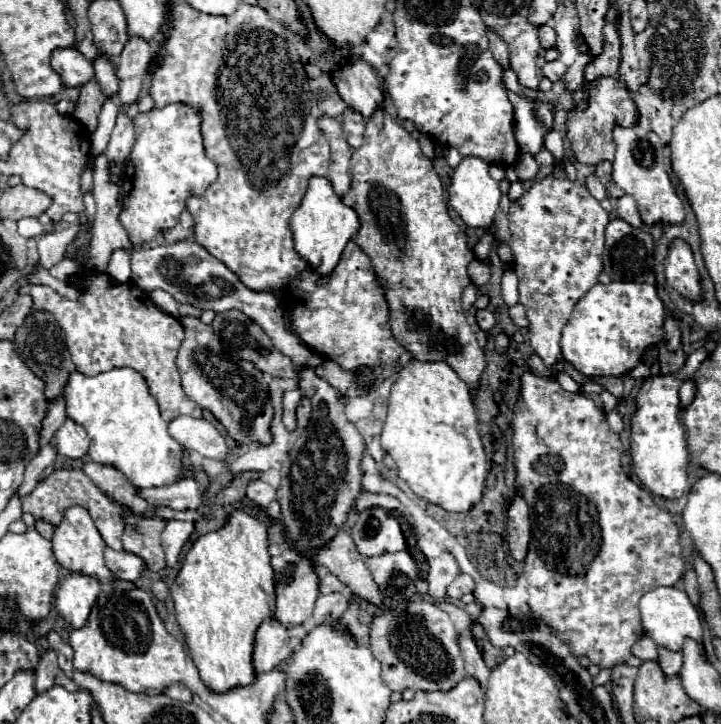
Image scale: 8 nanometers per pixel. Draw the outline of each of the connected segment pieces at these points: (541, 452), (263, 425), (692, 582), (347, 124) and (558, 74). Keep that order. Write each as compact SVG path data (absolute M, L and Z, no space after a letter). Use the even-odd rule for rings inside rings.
M526 371L520 377L520 397L514 405L514 415L512 415L512 443L514 443L514 465L516 465L516 487L518 491L524 495L526 503L530 505L530 527L532 527L532 539L530 539L530 547L528 547L528 555L524 559L524 577L528 581L528 605L532 609L534 615L538 615L538 619L542 619L556 635L558 639L562 639L564 643L570 645L570 651L574 657L586 655L594 665L602 667L602 669L612 669L616 665L626 663L632 653L630 647L644 635L642 631L642 623L640 623L640 615L638 615L638 601L640 597L660 585L676 585L678 579L684 573L684 557L680 551L680 529L676 527L676 523L672 521L670 513L664 509L658 509L658 505L654 503L652 495L640 487L638 483L634 483L622 469L620 463L620 455L622 455L622 441L618 435L610 433L608 429L608 421L606 421L606 413L596 407L596 403L584 395L584 393L568 393L560 387L560 383L554 377L542 377L536 375L534 371Z
M180 317L180 323L184 325L186 339L178 349L176 365L182 377L184 393L202 409L208 409L240 445L270 445L270 423L274 419L274 409L264 373L250 361L232 361L222 355L222 345L214 335L212 325L204 325L196 317Z
M686 571L686 573L684 573L684 591L688 593L690 601L692 601L694 605L698 605L700 593L698 593L698 581L696 581L696 573L694 573L694 571Z
M346 109L342 113L342 129L344 129L344 137L350 143L350 147L358 149L362 145L362 137L364 137L364 117L354 111L354 109Z
M556 59L556 61L552 61L552 63L546 63L546 65L542 67L542 75L544 75L544 77L548 77L552 83L560 81L560 79L564 77L564 73L566 73L566 65L564 65L564 63L560 63L558 59Z

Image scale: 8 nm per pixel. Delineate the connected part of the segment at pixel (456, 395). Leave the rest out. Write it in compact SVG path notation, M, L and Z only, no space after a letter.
M412 359L400 371L388 399L388 417L382 431L382 449L394 459L398 467L398 477L404 479L410 489L428 503L434 503L446 511L462 513L470 511L482 499L488 469L486 453L478 435L478 419L472 405L470 389L444 361L424 363Z

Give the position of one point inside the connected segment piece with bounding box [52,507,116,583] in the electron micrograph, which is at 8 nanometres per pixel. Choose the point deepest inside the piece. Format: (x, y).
(78, 546)

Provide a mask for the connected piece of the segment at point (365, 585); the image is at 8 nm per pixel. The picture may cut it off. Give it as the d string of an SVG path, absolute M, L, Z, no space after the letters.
M340 531L324 549L314 553L316 563L324 565L332 575L336 575L354 597L366 599L376 607L384 607L384 595L372 581L364 557L354 547L348 533Z

